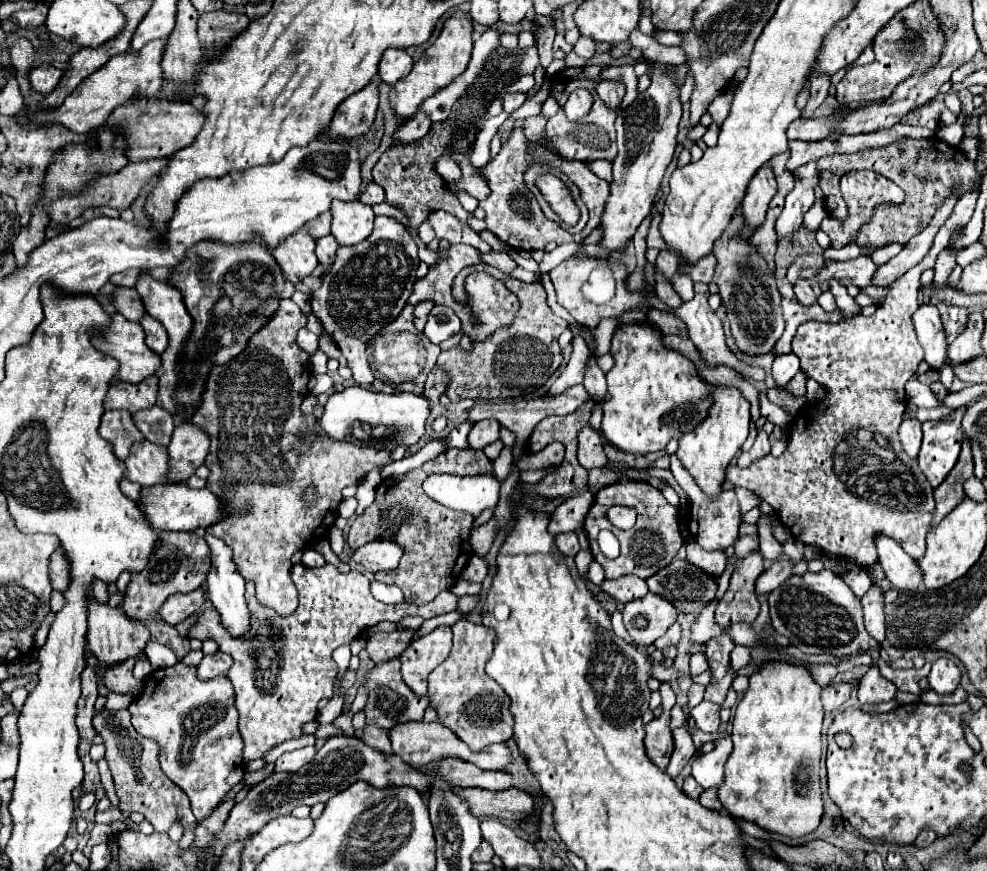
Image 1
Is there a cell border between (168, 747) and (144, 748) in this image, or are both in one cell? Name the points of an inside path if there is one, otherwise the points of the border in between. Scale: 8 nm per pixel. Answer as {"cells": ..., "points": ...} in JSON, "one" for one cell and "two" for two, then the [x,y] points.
{"cells":"two","points":[[128,710],[132,716],[133,728],[141,736],[152,738],[154,743],[159,745],[161,770],[189,798]]}

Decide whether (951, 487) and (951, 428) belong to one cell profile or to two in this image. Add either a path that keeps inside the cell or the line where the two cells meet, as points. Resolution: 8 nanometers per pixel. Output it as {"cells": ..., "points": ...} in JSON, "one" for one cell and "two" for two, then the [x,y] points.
{"cells":"two","points":[[934,489],[941,482],[945,481],[949,472],[954,468],[965,438]]}

